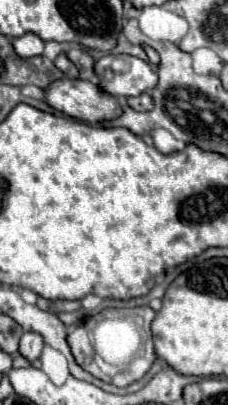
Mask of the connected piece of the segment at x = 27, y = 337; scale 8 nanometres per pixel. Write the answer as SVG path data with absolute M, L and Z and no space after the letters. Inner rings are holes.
M24 332L24 336L20 338L20 354L26 360L36 360L40 358L44 348L44 338L40 338L40 334L32 334L32 332Z

